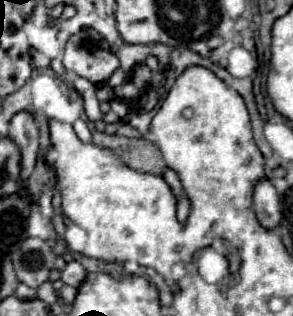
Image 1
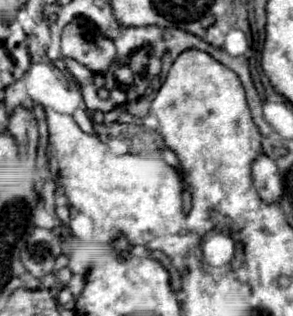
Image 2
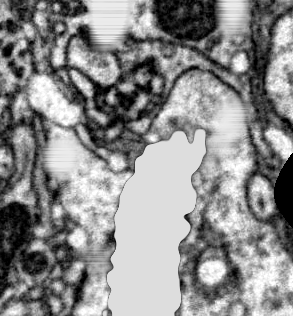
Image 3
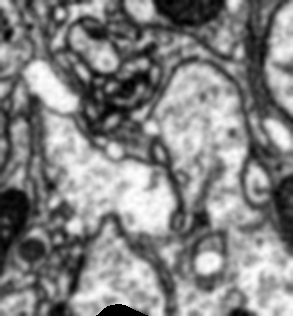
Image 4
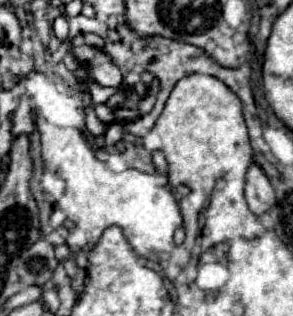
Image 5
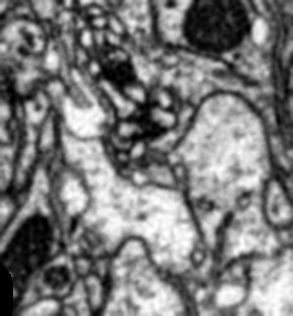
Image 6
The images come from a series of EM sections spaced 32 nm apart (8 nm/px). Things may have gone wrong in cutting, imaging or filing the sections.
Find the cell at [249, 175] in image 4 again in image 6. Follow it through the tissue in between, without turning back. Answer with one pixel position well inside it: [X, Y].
[279, 211]

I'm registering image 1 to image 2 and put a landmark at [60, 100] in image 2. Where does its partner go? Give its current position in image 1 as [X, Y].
[62, 111]

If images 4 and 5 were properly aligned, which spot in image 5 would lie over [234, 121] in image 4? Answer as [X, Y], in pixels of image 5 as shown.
[236, 132]

